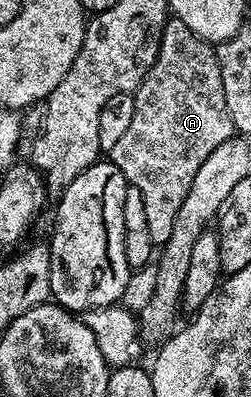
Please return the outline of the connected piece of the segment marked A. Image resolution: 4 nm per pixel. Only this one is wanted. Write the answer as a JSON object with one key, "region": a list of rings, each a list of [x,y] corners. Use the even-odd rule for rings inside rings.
{"region":[[[169,17],[160,37],[158,56],[152,67],[149,68],[148,75],[136,87],[134,95],[134,116],[131,117],[131,123],[128,125],[126,132],[119,137],[118,142],[110,151],[110,161],[119,168],[129,186],[138,188],[138,192],[142,192],[142,204],[146,204],[146,225],[150,228],[150,240],[154,244],[163,244],[166,240],[170,240],[170,232],[174,232],[174,220],[178,217],[178,208],[182,208],[182,200],[186,200],[186,192],[190,192],[190,184],[194,184],[194,176],[198,172],[198,168],[202,168],[206,156],[210,156],[210,152],[214,152],[214,148],[218,148],[218,144],[222,144],[226,139],[233,137],[234,134],[230,112],[226,108],[226,88],[222,88],[222,72],[218,68],[216,46],[211,42],[202,41],[197,34],[190,32],[190,28],[186,28],[186,24],[182,24],[180,18]]]}

